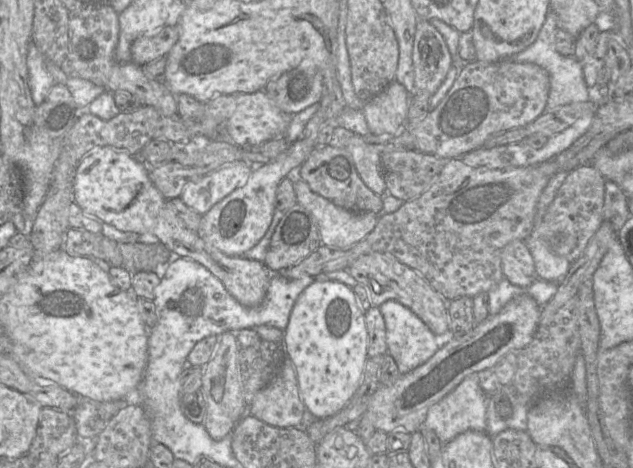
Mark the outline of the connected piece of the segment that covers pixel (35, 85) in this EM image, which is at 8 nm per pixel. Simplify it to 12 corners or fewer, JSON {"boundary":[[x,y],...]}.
{"boundary":[[32,41],[27,69],[31,97],[37,106],[56,82],[45,57]]}

